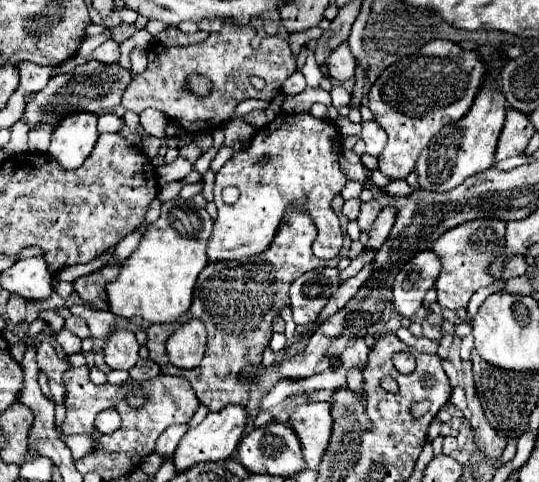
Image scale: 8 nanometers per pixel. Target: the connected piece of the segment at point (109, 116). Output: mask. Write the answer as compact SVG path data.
M106 112L98 116L98 132L118 132L122 126L122 118L114 112Z

